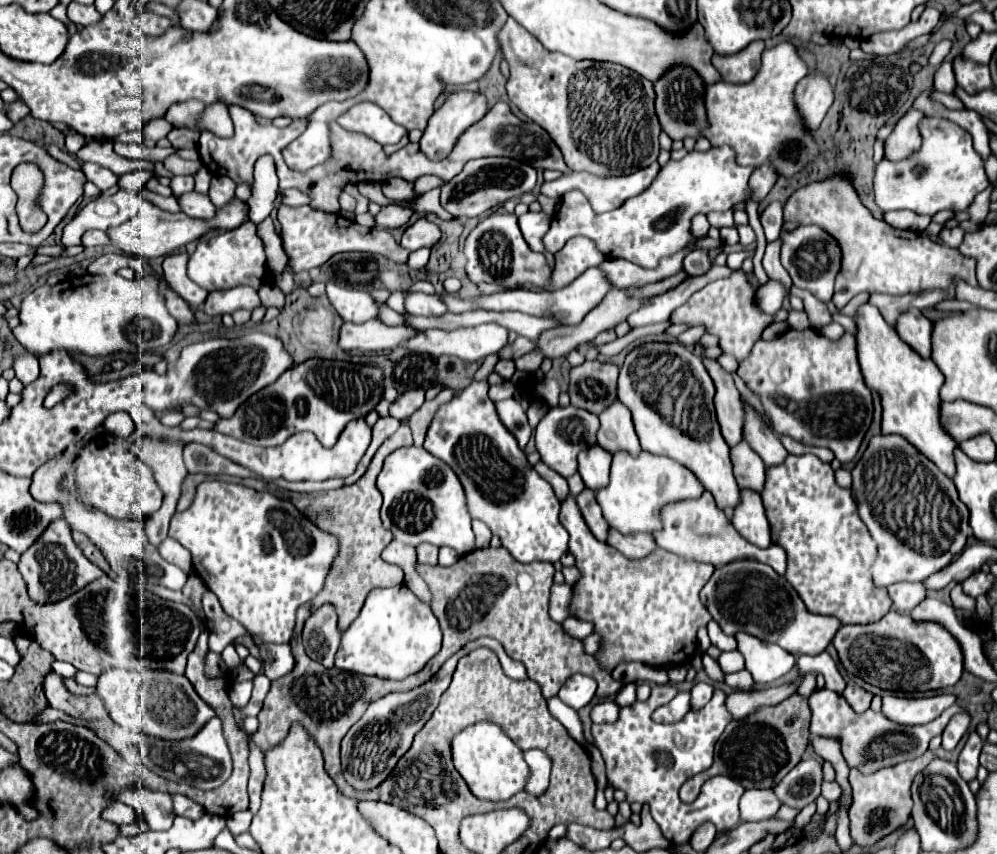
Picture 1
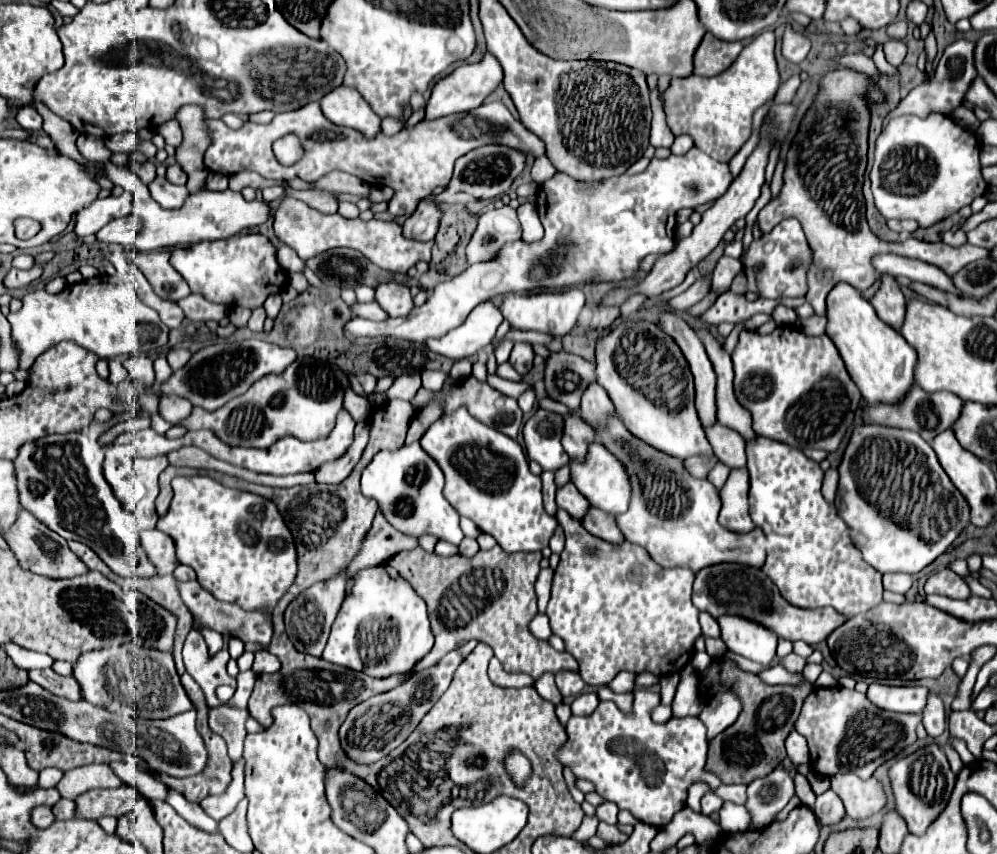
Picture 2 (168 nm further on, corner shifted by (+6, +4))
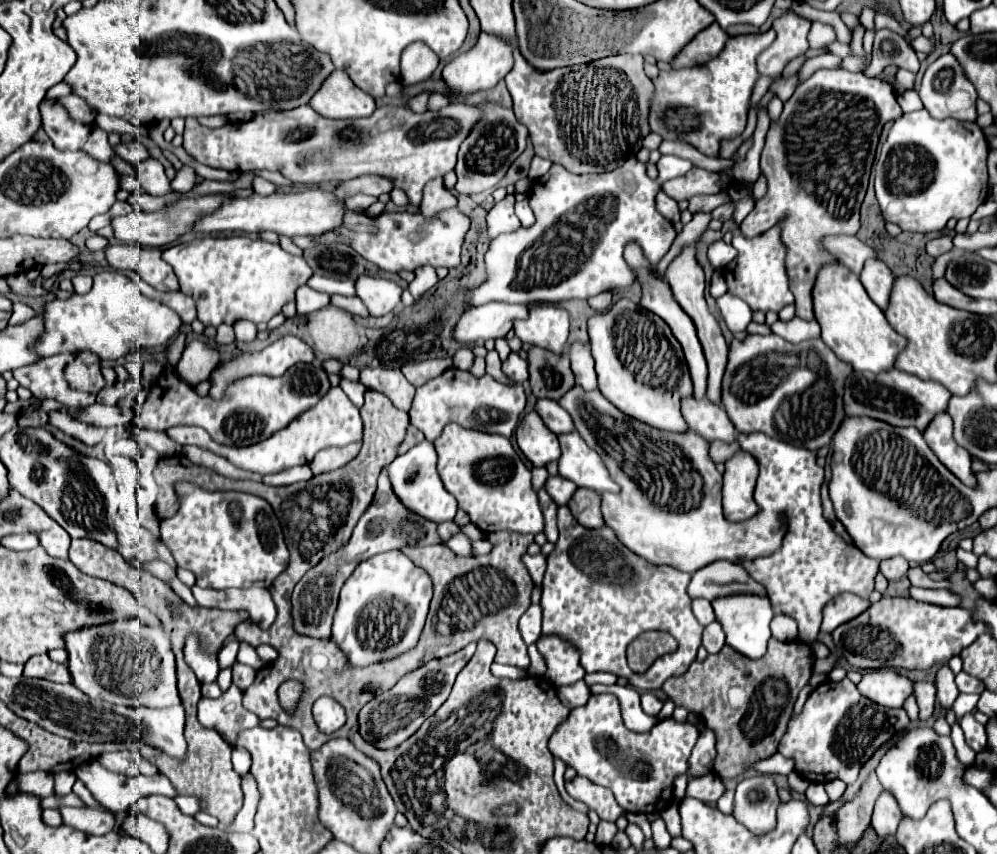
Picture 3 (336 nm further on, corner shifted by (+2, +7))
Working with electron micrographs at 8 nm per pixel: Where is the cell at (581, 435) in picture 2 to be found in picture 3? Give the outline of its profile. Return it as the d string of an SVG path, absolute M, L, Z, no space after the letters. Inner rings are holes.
M538 399L536 411L542 415L546 427L548 427L552 433L562 435L562 433L572 433L572 431L576 431L570 413L568 413L566 409L562 409L556 401Z

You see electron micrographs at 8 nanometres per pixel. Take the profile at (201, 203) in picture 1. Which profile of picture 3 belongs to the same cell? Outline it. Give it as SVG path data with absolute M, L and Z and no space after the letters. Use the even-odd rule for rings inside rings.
M146 159L144 163L140 163L136 167L136 171L138 171L138 181L146 193L160 197L160 195L168 195L172 191L170 181L168 181L160 161Z

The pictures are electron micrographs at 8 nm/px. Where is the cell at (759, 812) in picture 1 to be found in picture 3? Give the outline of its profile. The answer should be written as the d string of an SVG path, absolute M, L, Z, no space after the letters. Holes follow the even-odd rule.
M710 773L704 777L690 779L686 795L696 797L704 803L716 803L724 795L724 791L726 791L726 787L724 787L722 779L718 779L718 775L714 775L714 773Z

